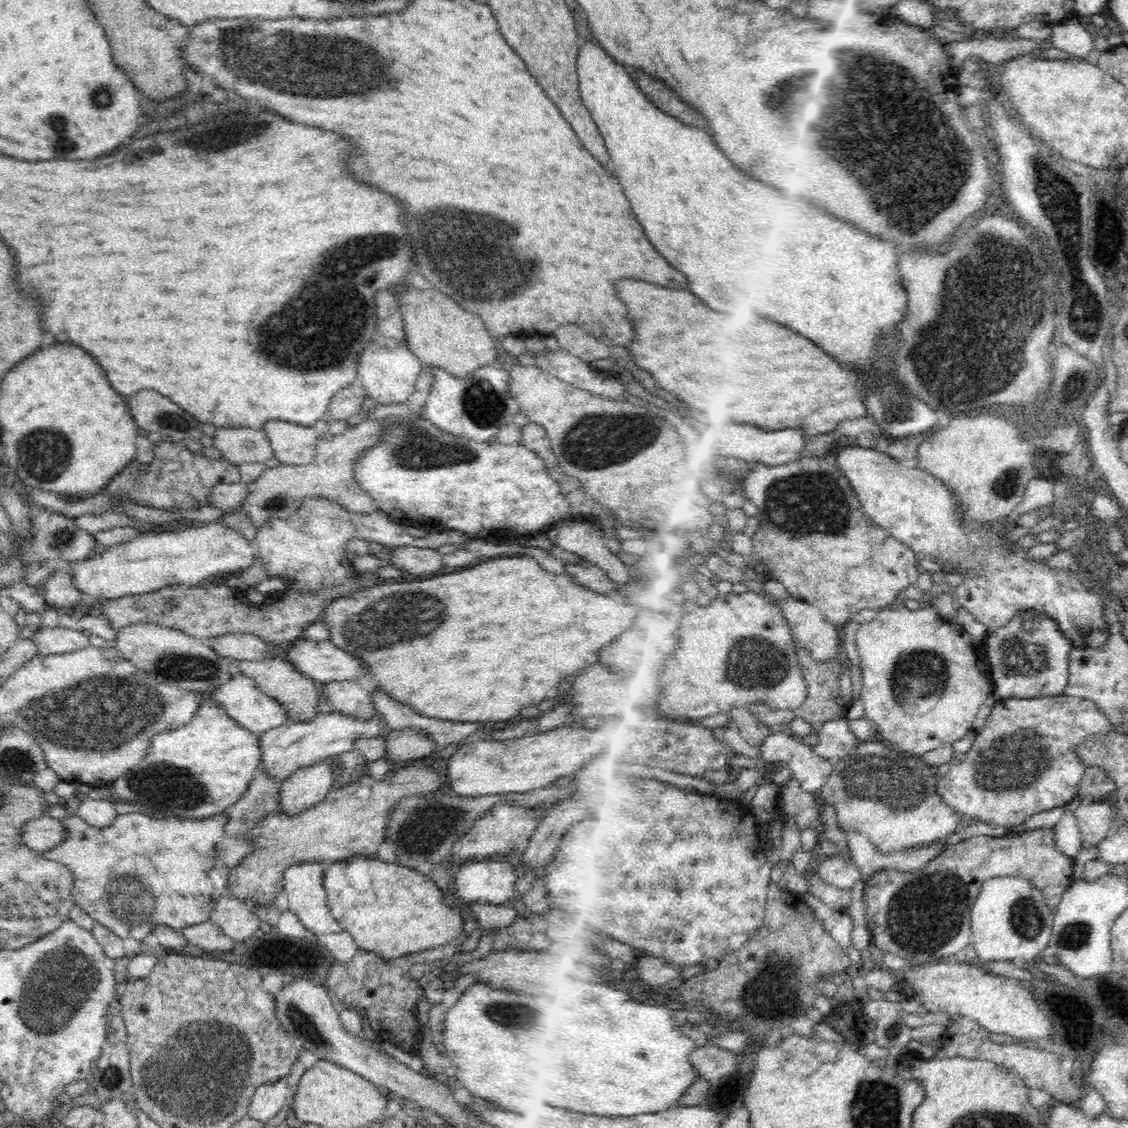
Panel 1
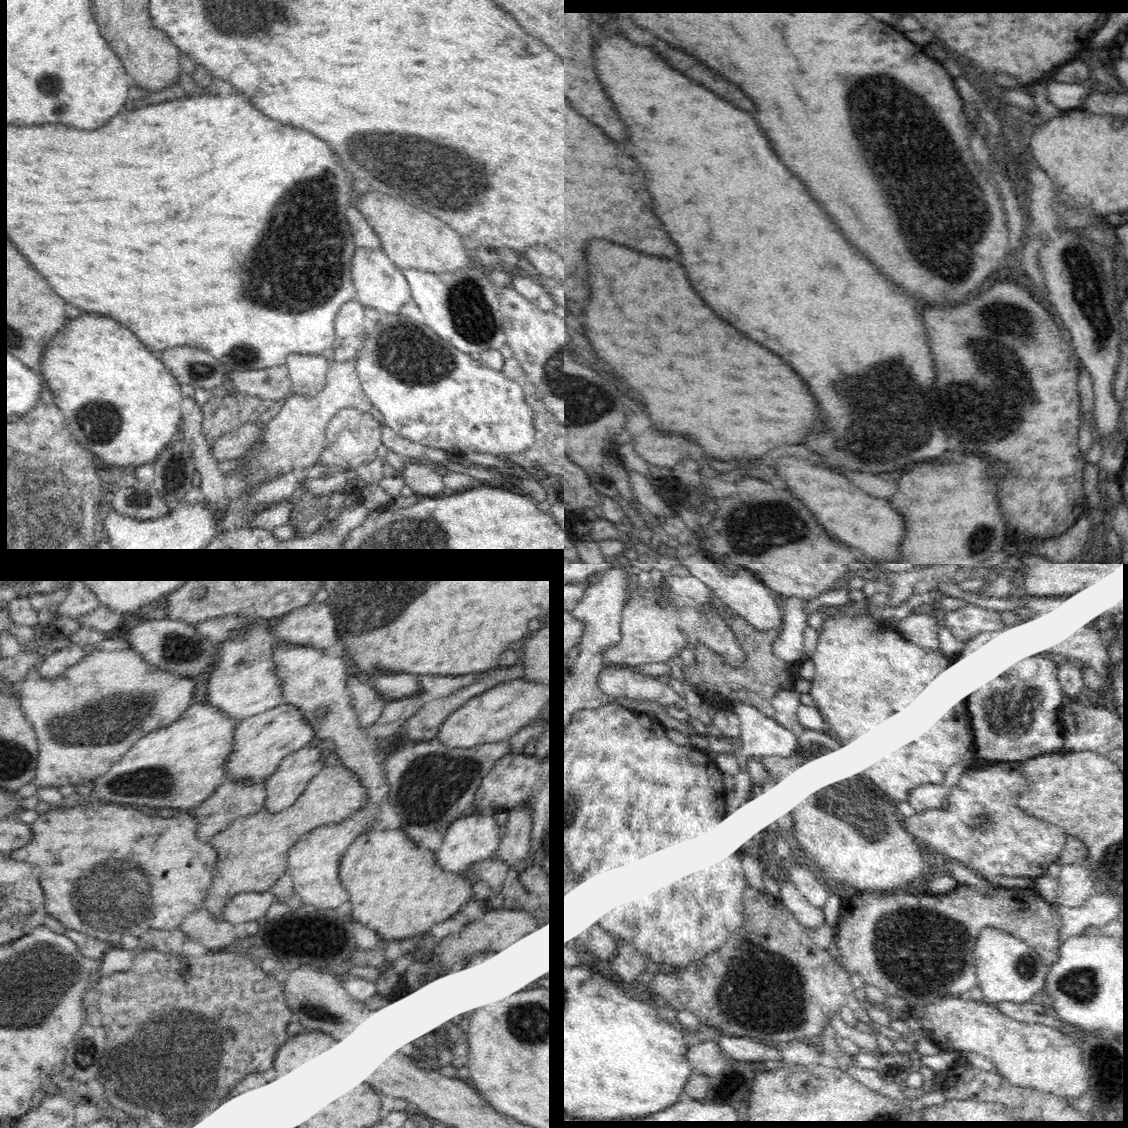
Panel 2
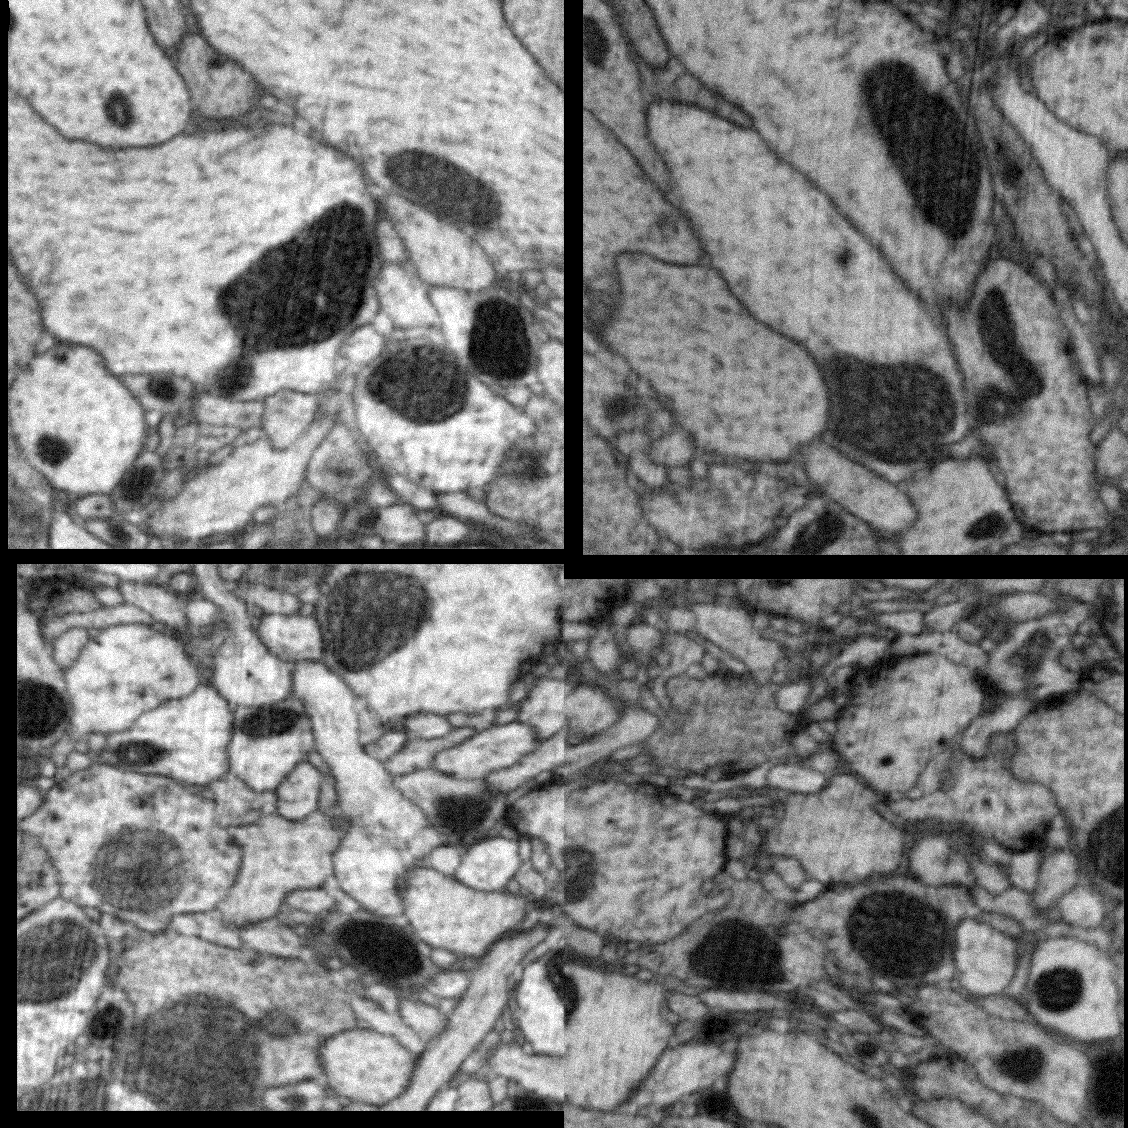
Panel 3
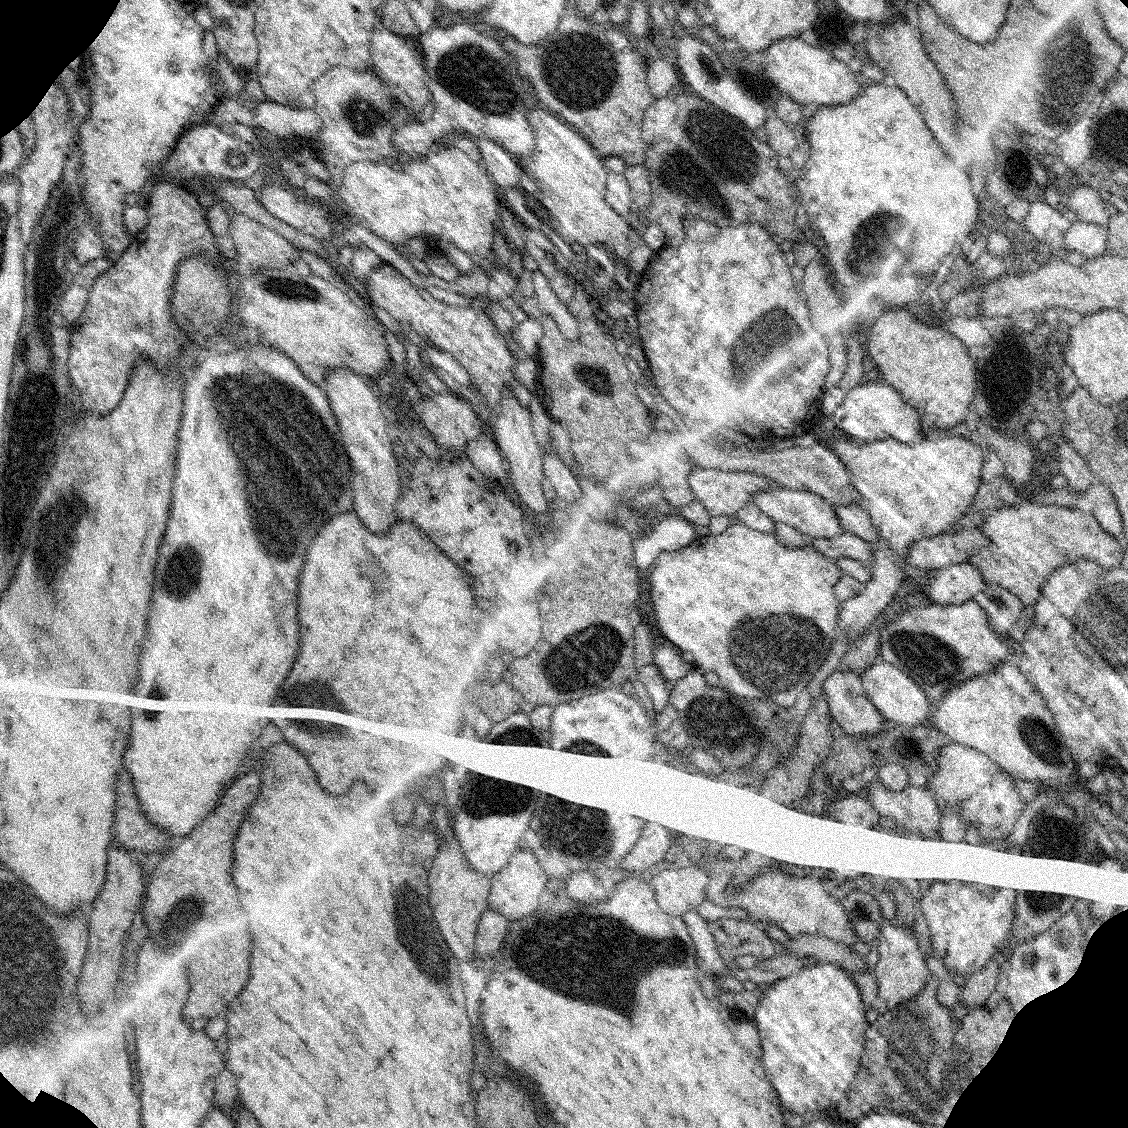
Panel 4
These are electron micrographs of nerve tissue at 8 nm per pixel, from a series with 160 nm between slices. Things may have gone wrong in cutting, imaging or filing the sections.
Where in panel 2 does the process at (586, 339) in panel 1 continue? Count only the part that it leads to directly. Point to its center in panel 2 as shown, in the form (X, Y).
(552, 266)

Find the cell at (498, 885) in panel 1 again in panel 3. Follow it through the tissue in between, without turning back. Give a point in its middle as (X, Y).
(490, 866)

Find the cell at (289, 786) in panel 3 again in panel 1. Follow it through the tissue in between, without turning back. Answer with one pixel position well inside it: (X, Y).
(307, 786)

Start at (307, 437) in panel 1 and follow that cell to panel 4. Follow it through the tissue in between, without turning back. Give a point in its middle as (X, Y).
(677, 890)

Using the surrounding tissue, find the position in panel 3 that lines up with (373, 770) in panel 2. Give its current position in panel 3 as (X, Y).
(394, 793)

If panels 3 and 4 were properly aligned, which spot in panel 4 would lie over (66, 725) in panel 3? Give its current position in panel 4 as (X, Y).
(1053, 802)

